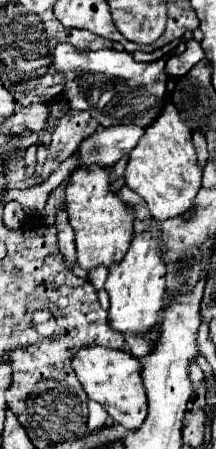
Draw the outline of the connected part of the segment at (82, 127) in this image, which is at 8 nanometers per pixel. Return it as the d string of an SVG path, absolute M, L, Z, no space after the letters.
M74 111L66 113L60 119L60 125L52 133L52 143L50 151L58 163L66 161L72 153L78 151L80 143L90 137L98 129L98 121L88 113L88 111Z

